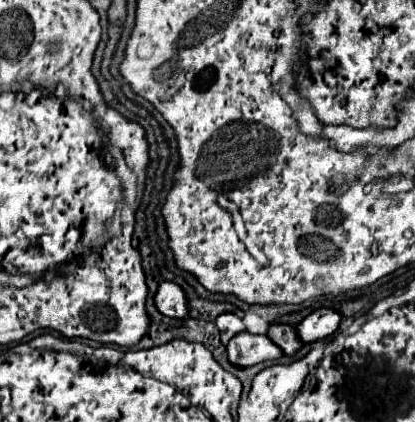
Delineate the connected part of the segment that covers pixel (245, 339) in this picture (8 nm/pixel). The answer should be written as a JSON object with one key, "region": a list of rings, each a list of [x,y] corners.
{"region":[[[239,333],[235,339],[231,339],[231,345],[227,345],[229,361],[235,367],[251,367],[263,361],[279,359],[283,353],[275,343],[271,343],[265,335],[251,335],[251,333]]]}

